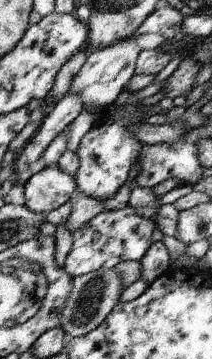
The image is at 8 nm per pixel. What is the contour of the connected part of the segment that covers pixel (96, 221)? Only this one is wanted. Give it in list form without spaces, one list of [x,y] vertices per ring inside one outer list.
[[[129,205],[123,209],[96,214],[88,224],[78,230],[72,230],[74,244],[66,256],[64,270],[74,278],[97,269],[113,268],[127,260],[141,261],[153,245],[151,236],[156,227],[152,219],[138,215],[136,208]]]

